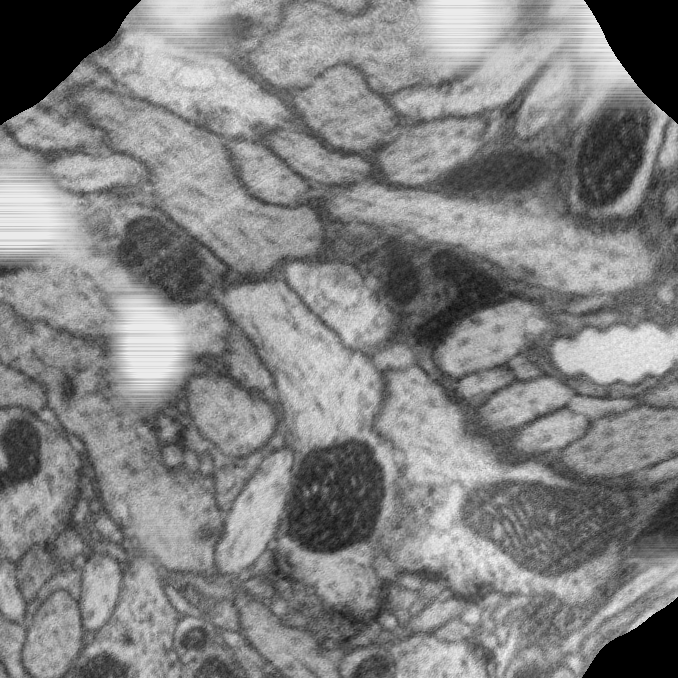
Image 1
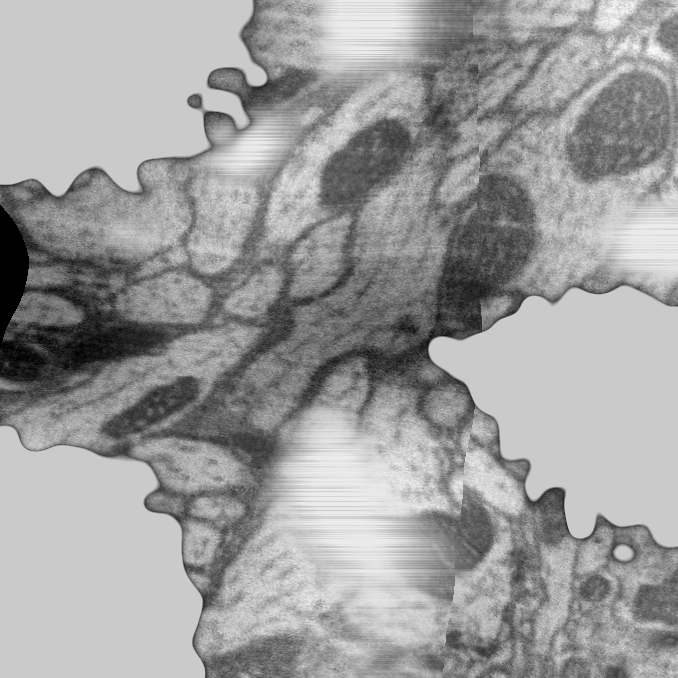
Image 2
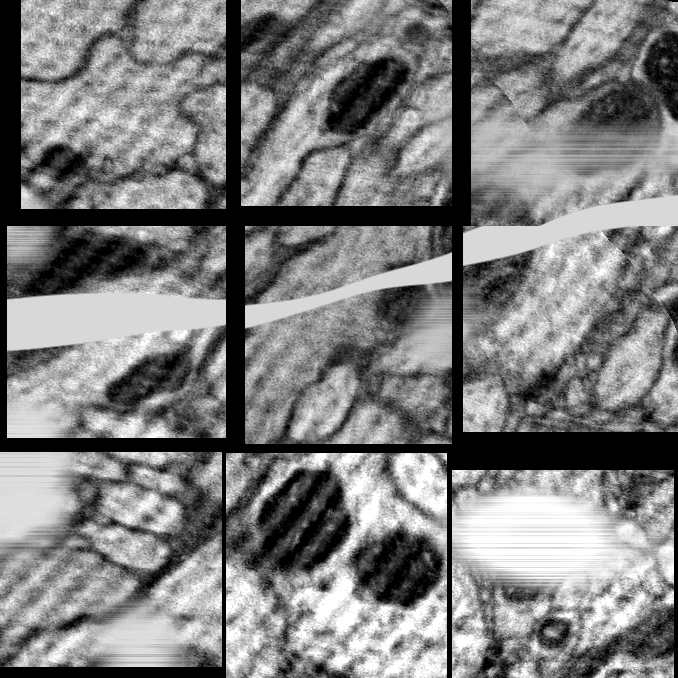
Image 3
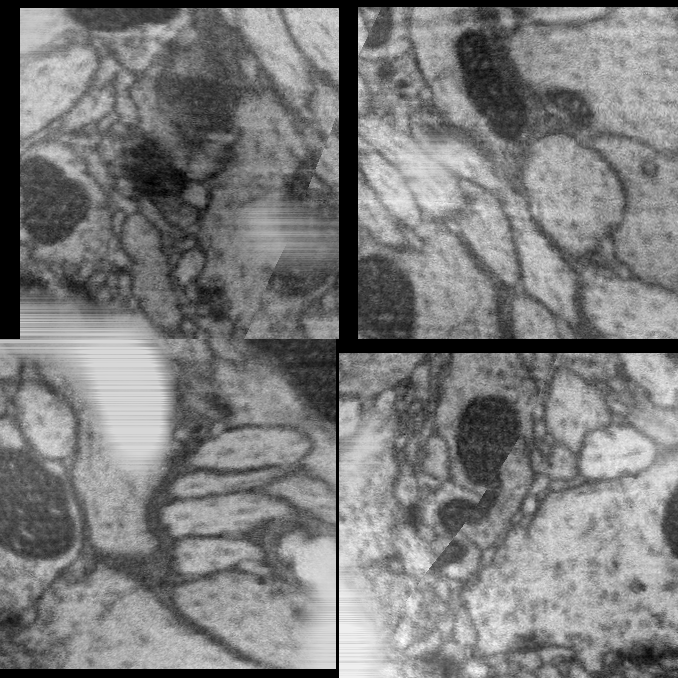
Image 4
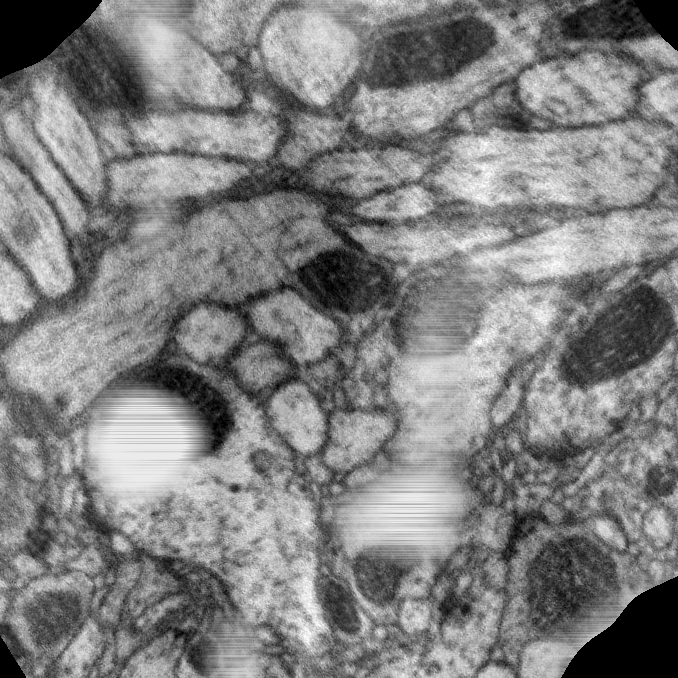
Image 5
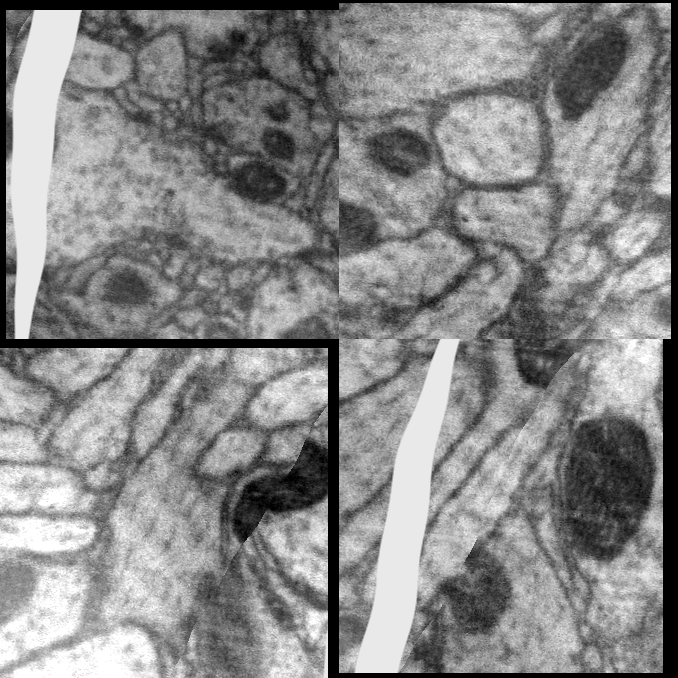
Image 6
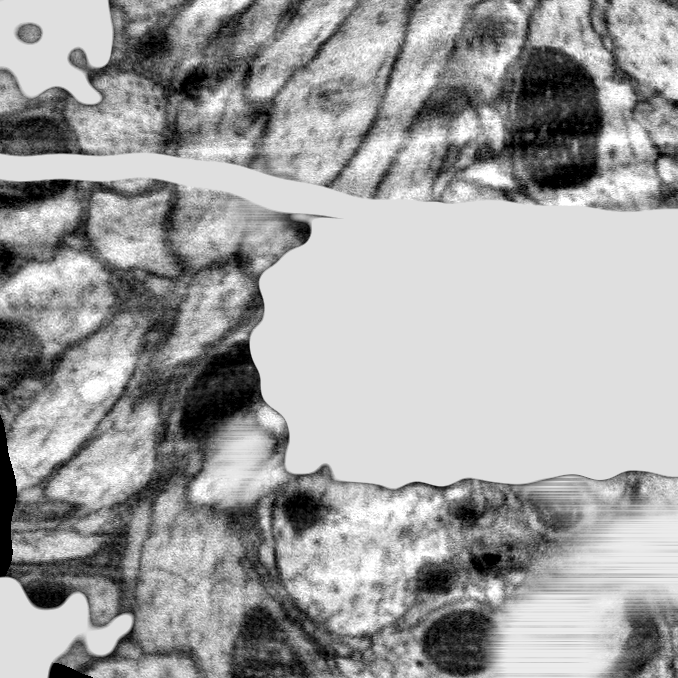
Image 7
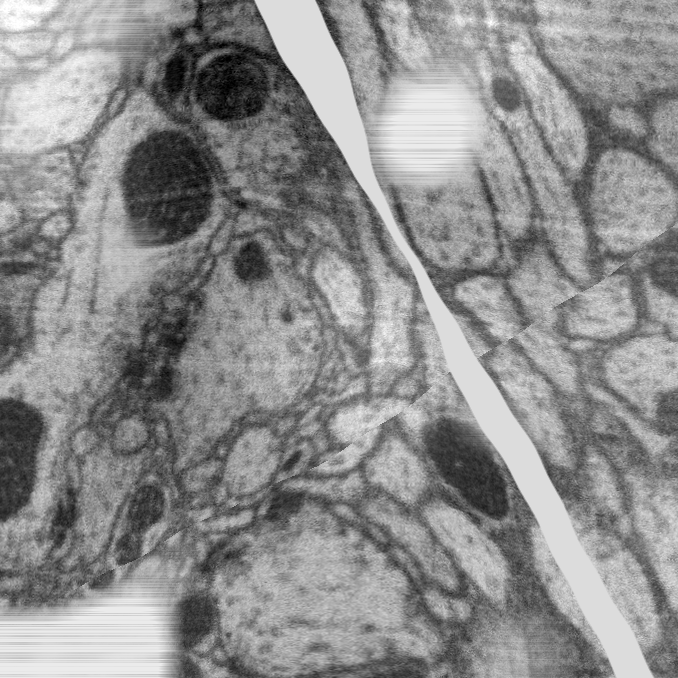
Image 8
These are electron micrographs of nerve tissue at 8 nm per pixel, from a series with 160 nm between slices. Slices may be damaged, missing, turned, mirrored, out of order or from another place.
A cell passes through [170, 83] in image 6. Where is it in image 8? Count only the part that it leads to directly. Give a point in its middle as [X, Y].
[250, 461]

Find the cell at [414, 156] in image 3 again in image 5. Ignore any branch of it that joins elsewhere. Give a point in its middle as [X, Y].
[410, 202]

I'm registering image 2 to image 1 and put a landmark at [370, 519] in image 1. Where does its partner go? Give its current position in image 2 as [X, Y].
[435, 584]

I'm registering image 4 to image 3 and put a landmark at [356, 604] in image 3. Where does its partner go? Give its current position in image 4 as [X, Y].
[636, 570]

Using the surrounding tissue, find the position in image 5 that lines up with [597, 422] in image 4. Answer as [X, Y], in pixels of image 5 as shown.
[349, 421]

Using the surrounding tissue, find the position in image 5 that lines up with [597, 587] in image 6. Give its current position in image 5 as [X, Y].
[519, 415]

